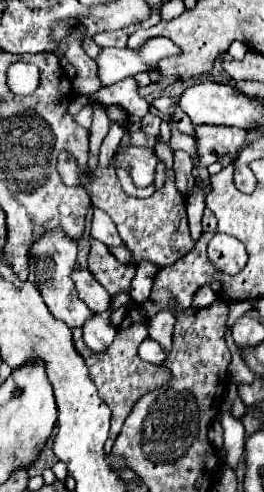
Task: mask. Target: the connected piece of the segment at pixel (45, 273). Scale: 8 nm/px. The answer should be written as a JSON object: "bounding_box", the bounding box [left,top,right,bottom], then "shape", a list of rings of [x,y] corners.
{"bounding_box":[30,232,94,330],"shape":[[[52,232],[50,236],[44,236],[42,240],[36,240],[32,248],[32,258],[30,258],[30,282],[38,286],[38,292],[42,294],[50,314],[56,320],[62,320],[70,330],[82,328],[86,320],[94,316],[94,312],[78,298],[74,280],[70,278],[74,266],[76,266],[76,244],[64,236],[62,232]]]}

